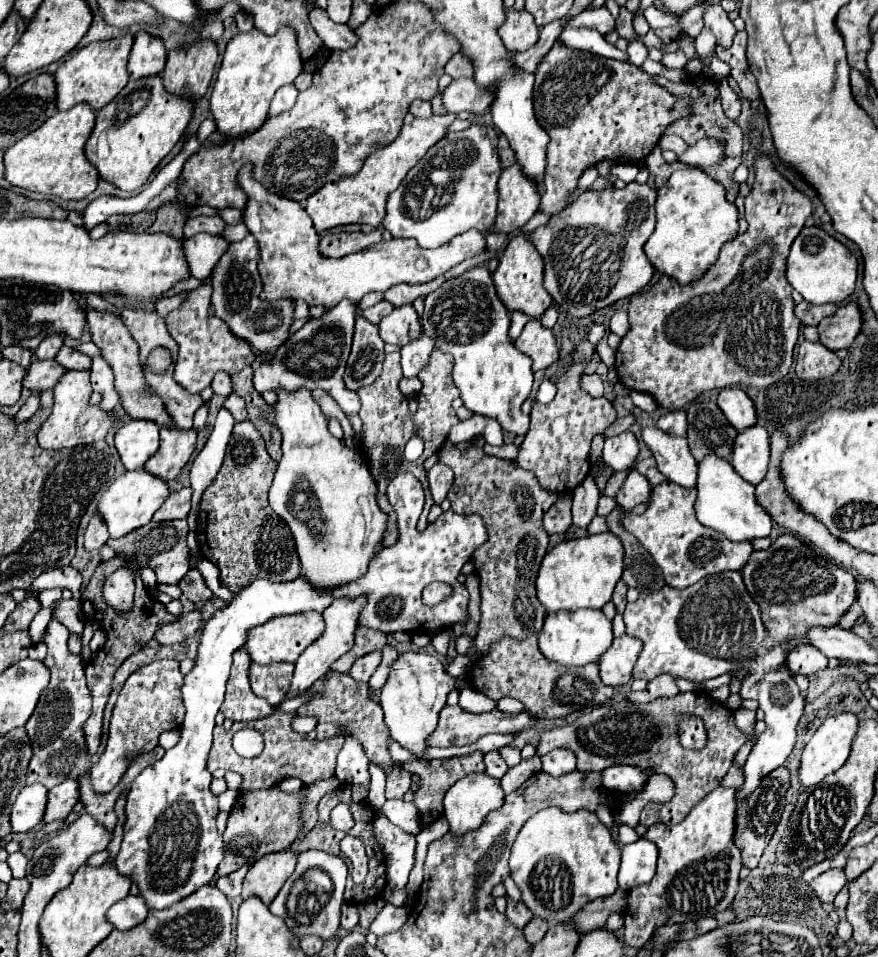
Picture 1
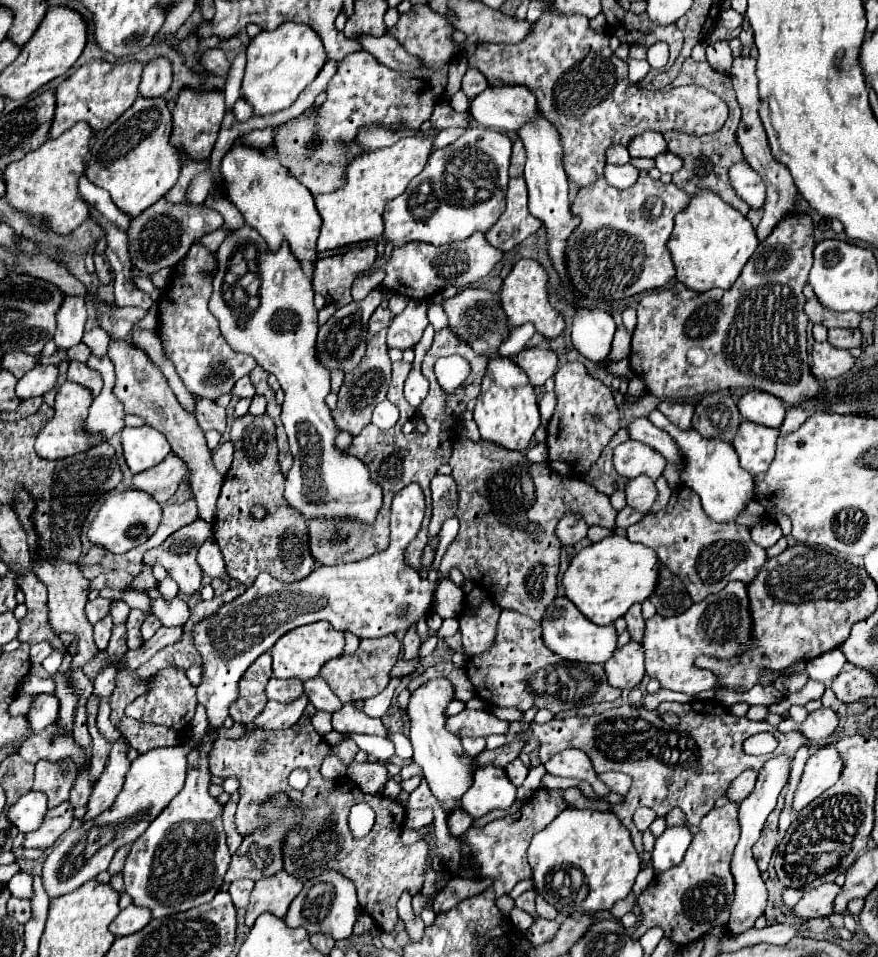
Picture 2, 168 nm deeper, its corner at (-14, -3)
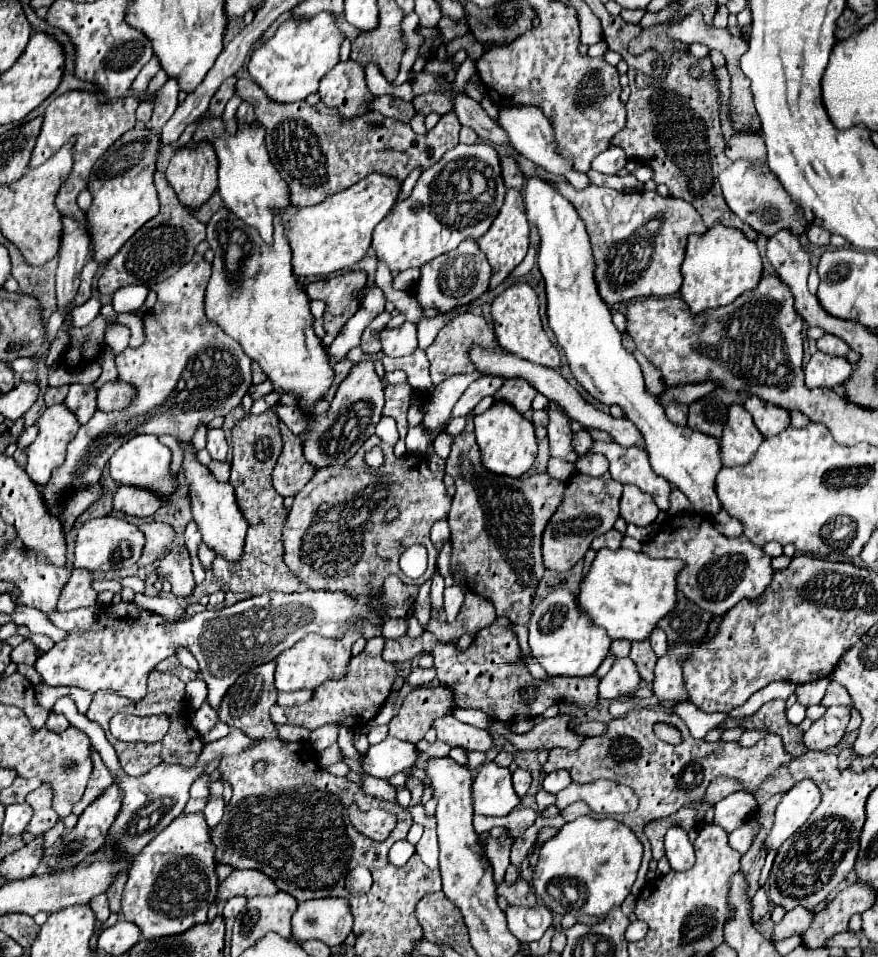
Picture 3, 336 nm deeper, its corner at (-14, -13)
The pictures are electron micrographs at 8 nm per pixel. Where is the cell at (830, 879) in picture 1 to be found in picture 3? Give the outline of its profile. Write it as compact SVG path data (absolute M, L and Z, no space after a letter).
M796 907L786 913L786 917L774 927L772 939L786 939L792 935L802 935L810 927L810 921L814 919L814 911L806 907Z

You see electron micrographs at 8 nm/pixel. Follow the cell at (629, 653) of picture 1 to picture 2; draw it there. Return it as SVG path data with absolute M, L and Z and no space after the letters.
M628 641L606 663L606 679L612 687L634 689L644 677L644 649L636 641Z

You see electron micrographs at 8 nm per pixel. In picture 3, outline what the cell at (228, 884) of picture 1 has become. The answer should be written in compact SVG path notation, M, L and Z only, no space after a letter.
M232 897L232 899L228 899L226 901L226 907L224 907L224 917L228 919L228 917L236 917L242 909L244 909L244 905L246 905L246 897Z

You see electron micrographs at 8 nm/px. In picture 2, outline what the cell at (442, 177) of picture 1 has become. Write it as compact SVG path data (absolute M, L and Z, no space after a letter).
M470 127L454 143L436 149L406 191L386 205L382 239L392 247L402 247L410 241L440 247L462 241L476 231L486 233L506 205L510 149L512 141L506 133L484 127Z

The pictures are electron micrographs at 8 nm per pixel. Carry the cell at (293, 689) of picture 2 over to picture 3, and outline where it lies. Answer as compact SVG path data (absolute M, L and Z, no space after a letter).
M372 637L368 639L364 651L358 657L352 657L348 663L348 673L342 679L330 679L326 683L322 683L318 687L318 691L314 693L312 701L304 703L304 705L296 705L296 707L282 707L282 705L274 705L270 709L270 717L274 723L296 723L302 727L318 729L326 723L338 723L338 725L346 725L346 727L354 727L356 731L364 729L380 711L380 707L384 705L388 691L392 687L394 677L398 675L396 667L392 663L386 663L382 659L382 647L384 647L384 637Z

